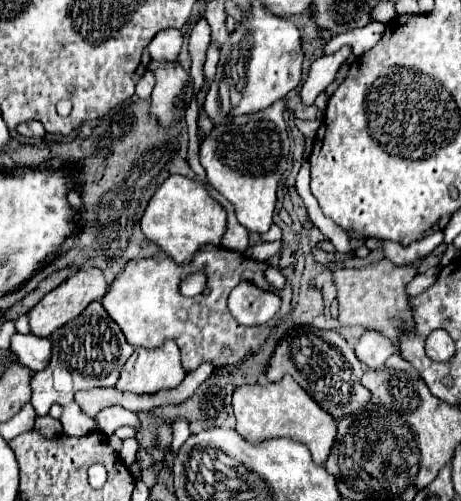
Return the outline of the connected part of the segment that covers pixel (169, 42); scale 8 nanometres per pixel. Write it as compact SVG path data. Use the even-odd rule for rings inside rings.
M167 28L167 30L161 30L153 40L151 40L151 46L149 46L149 52L151 52L151 58L153 60L163 60L163 62L175 62L177 56L179 56L179 50L181 50L181 44L183 44L183 36L179 30L175 28Z

